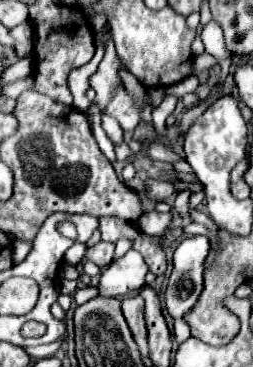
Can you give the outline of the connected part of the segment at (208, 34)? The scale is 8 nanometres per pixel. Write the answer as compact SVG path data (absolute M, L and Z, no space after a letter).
M211 20L203 30L201 30L201 40L205 44L205 50L213 56L217 56L221 60L221 78L219 82L223 82L223 76L229 74L229 50L225 48L225 42L223 42L223 32L219 28L219 24L215 20Z

